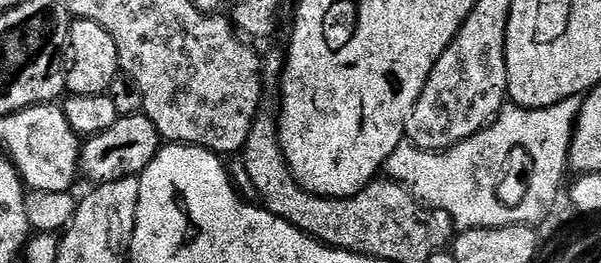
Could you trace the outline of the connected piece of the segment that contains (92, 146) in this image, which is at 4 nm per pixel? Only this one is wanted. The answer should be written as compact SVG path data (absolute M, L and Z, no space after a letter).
M135 112L127 116L119 117L112 128L108 128L99 134L93 134L85 139L80 146L80 170L90 181L90 184L115 182L125 178L138 178L152 164L152 160L158 155L160 139L158 129L148 120L145 114Z

